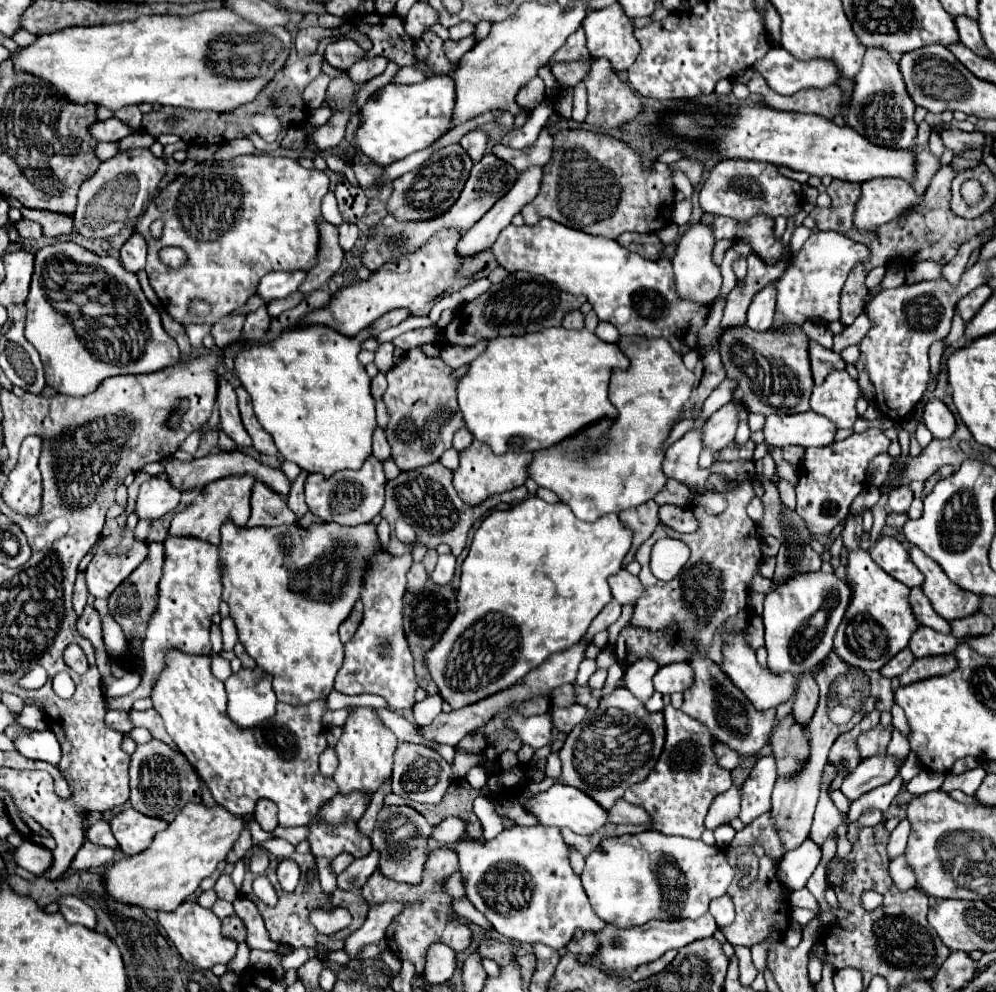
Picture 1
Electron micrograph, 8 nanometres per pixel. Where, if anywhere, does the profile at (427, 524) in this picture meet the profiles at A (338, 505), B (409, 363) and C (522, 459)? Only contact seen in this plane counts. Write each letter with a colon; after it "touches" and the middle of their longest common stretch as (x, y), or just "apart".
A: touches (384, 497)
B: touches (420, 466)
C: touches (484, 500)

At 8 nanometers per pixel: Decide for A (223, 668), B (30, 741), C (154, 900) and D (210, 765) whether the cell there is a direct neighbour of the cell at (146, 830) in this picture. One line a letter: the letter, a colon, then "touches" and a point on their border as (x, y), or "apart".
A: apart
B: apart
C: touches (149, 845)
D: apart

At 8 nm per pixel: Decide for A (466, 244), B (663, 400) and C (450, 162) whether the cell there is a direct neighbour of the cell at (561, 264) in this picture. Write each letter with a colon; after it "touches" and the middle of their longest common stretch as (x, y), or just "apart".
A: touches (499, 235)
B: touches (655, 337)
C: apart

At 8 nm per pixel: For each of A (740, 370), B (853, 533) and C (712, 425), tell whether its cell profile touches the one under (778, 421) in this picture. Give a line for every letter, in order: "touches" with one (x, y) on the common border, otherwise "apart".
A: touches (787, 414)
B: apart
C: apart

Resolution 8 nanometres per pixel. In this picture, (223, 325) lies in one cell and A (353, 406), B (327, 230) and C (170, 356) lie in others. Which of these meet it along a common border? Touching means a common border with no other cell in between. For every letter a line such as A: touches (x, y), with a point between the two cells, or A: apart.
A: touches (242, 325)
B: apart
C: apart

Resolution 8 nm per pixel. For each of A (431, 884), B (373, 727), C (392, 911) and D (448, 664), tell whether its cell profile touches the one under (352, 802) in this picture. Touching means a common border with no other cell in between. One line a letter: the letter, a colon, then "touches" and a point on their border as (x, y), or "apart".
A: apart
B: touches (355, 790)
C: apart
D: apart

